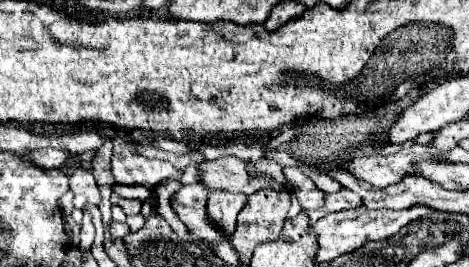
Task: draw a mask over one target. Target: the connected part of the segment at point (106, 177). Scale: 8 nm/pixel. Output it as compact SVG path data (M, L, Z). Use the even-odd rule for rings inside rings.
M104 138L104 146L98 150L98 156L94 158L91 169L94 170L96 184L102 192L102 200L106 200L106 202L110 200L112 188L116 186L116 180L110 170L110 156L112 156L112 142L110 142L110 138Z

